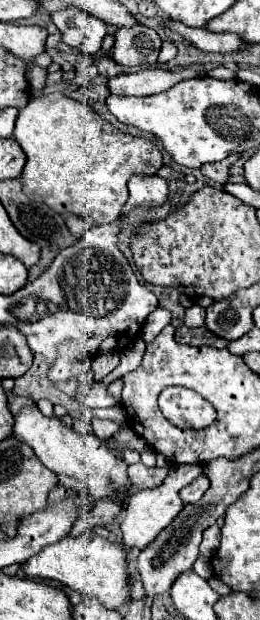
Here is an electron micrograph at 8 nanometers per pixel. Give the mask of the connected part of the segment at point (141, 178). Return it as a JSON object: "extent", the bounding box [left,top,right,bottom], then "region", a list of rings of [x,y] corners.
{"extent":[121,175,167,213],"region":[[[133,175],[129,179],[129,199],[121,213],[131,211],[137,205],[157,207],[167,199],[167,181],[159,175]]]}

